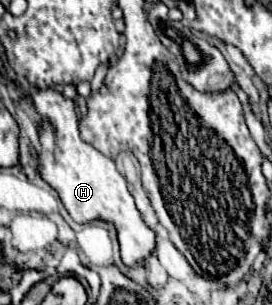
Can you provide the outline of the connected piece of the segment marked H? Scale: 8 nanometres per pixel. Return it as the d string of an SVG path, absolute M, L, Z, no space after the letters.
M16 85L20 97L30 97L36 111L42 115L44 125L40 129L40 175L46 183L50 183L64 207L68 209L70 217L76 223L90 223L90 221L106 221L116 227L118 243L120 243L120 257L126 267L136 267L140 261L146 261L156 251L156 233L144 223L140 211L134 205L134 197L130 195L124 177L118 173L112 159L102 155L90 143L84 143L78 135L78 113L76 105L70 99L64 99L60 91L54 89L26 89L24 85Z

